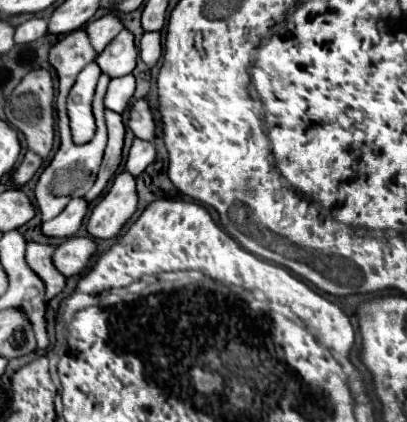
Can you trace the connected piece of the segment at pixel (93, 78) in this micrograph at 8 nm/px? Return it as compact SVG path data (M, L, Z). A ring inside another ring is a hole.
M91 61L77 75L77 81L67 97L67 115L69 115L69 127L71 127L71 137L75 145L89 143L93 137L95 121L91 113L91 99L93 99L93 89L97 85L99 75L101 75L101 69L97 69L95 61Z

